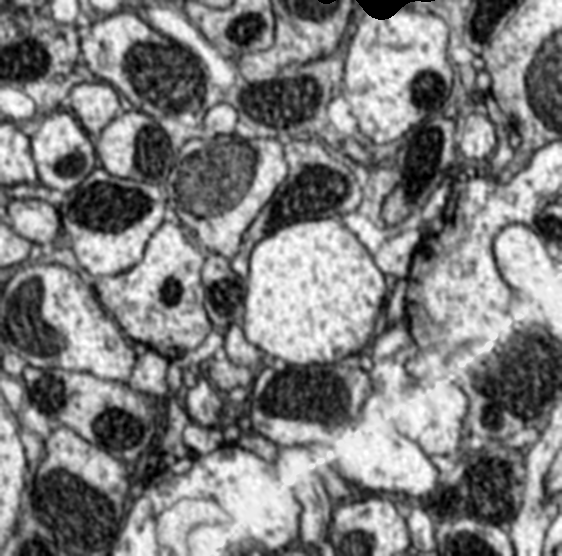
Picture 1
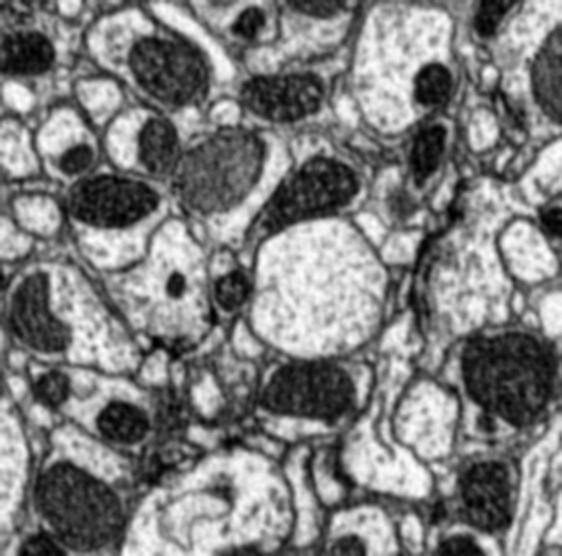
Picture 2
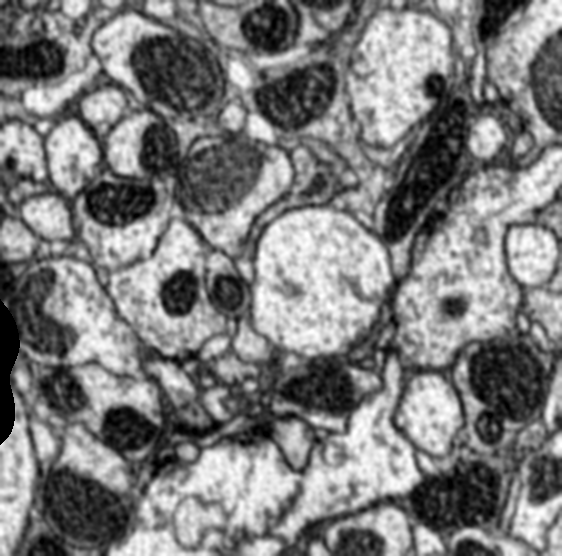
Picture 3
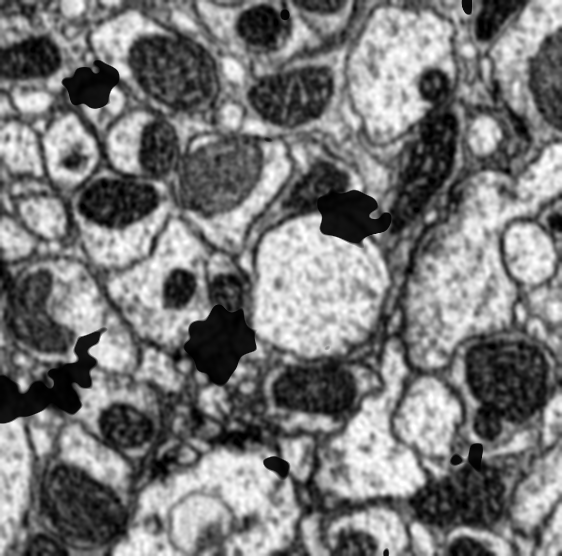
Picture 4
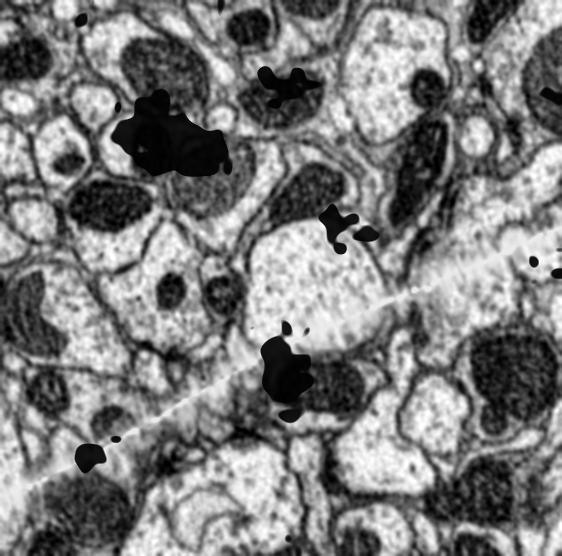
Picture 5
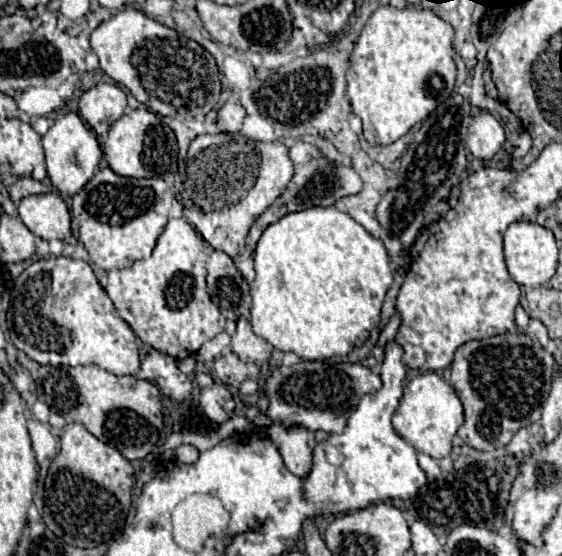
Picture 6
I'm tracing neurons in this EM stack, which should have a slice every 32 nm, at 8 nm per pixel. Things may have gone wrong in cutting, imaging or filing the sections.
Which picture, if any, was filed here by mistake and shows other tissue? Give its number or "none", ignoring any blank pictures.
none

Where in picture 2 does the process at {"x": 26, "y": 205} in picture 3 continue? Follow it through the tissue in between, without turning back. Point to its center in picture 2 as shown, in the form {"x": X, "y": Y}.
{"x": 38, "y": 214}

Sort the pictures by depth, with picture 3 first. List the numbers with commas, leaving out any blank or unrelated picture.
3, 6, 4, 5, 1, 2

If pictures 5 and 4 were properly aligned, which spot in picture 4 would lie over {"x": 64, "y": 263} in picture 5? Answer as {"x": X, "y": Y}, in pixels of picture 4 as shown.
{"x": 71, "y": 260}

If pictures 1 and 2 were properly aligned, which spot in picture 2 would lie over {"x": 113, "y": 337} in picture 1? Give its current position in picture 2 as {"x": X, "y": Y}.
{"x": 119, "y": 332}

